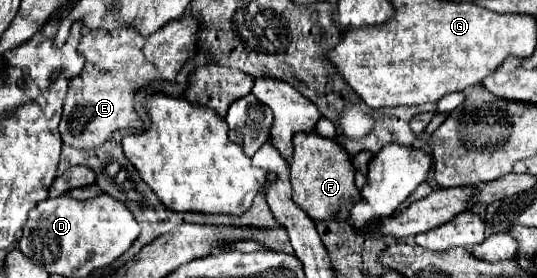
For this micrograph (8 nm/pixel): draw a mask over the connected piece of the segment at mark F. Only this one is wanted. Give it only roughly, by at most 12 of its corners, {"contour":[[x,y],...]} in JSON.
{"contour":[[296,133],[292,201],[344,221],[360,199],[348,151]]}

